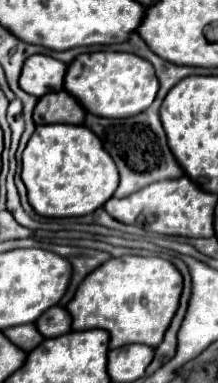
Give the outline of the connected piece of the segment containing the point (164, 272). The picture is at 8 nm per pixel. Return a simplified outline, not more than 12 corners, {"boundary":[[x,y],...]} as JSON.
{"boundary":[[160,257],[96,267],[66,311],[108,347],[156,347],[182,293]]}

